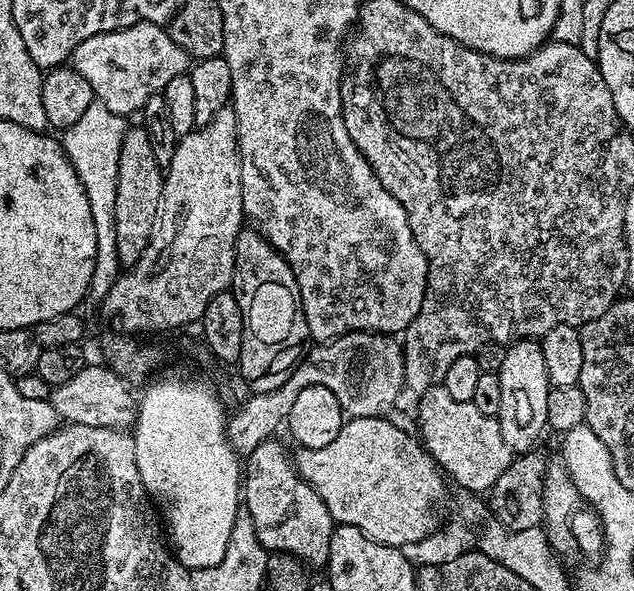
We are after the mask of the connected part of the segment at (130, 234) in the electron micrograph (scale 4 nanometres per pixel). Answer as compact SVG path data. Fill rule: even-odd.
M130 125L119 148L119 176L115 192L115 248L122 267L128 268L137 263L147 248L164 183L163 168L155 160L144 125Z

